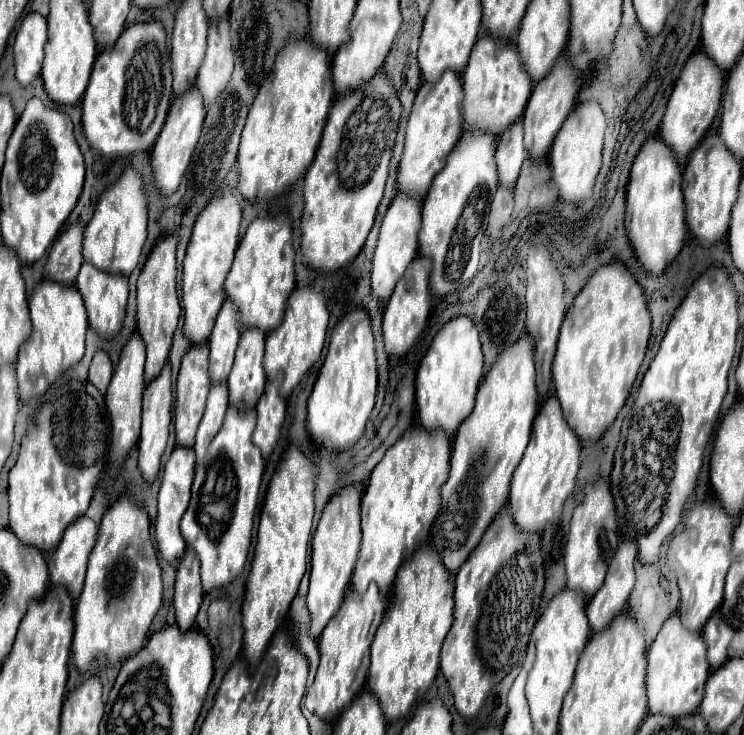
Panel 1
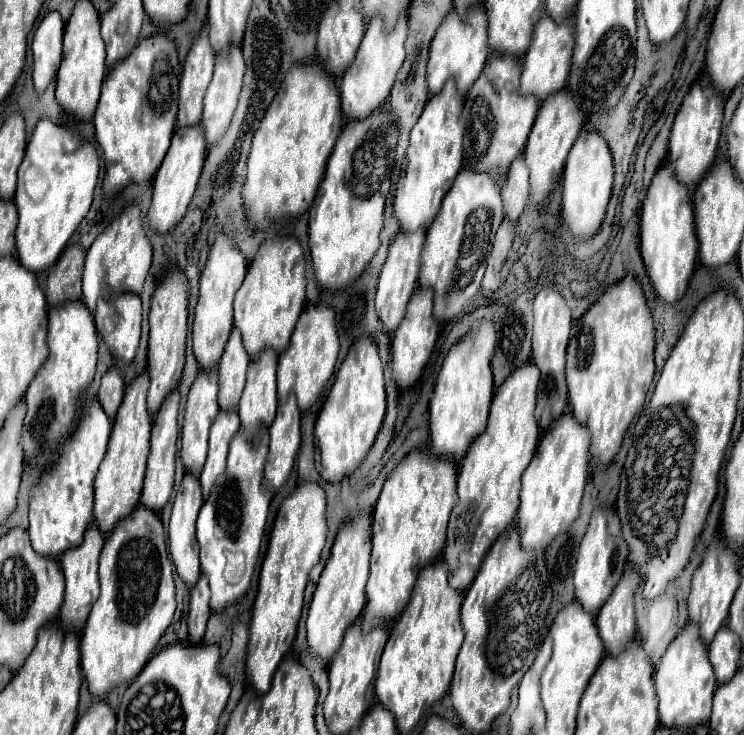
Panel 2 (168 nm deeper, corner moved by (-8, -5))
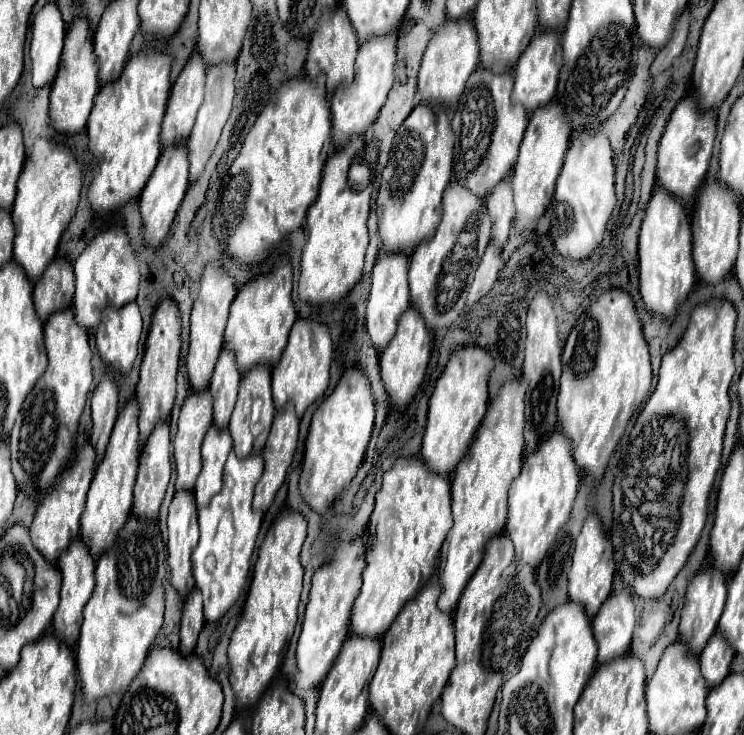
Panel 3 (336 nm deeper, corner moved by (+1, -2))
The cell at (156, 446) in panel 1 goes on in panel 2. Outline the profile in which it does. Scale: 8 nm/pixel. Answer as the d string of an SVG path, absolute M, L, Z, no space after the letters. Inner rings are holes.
M175 387L169 397L163 401L159 413L155 415L153 421L153 433L151 433L151 453L147 461L147 473L145 473L145 483L143 483L143 493L141 493L141 503L149 507L151 511L159 511L171 497L173 491L173 475L175 475L175 457L177 457L177 407L179 407L179 389Z

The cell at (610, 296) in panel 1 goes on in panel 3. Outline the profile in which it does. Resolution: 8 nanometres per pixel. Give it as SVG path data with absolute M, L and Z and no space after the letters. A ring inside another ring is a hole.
M604 292L592 302L588 314L598 322L596 352L594 356L588 352L584 354L586 348L578 344L572 356L562 356L558 422L562 434L572 442L572 454L580 470L594 480L602 480L634 410L640 408L652 388L652 366L648 344L642 336L642 324L628 292Z

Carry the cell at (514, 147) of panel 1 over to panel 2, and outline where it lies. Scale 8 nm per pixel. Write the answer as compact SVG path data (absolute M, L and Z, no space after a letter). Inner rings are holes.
M523 153L515 157L515 161L509 167L507 179L501 187L501 197L503 197L503 209L507 219L515 223L521 211L525 209L525 203L529 197L529 169Z

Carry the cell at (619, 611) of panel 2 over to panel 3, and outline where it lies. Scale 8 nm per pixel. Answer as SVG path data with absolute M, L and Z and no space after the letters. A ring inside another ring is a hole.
M626 592L612 594L606 600L606 606L598 612L598 618L592 620L594 638L598 642L598 662L610 662L628 652L632 642L636 616L632 596Z

